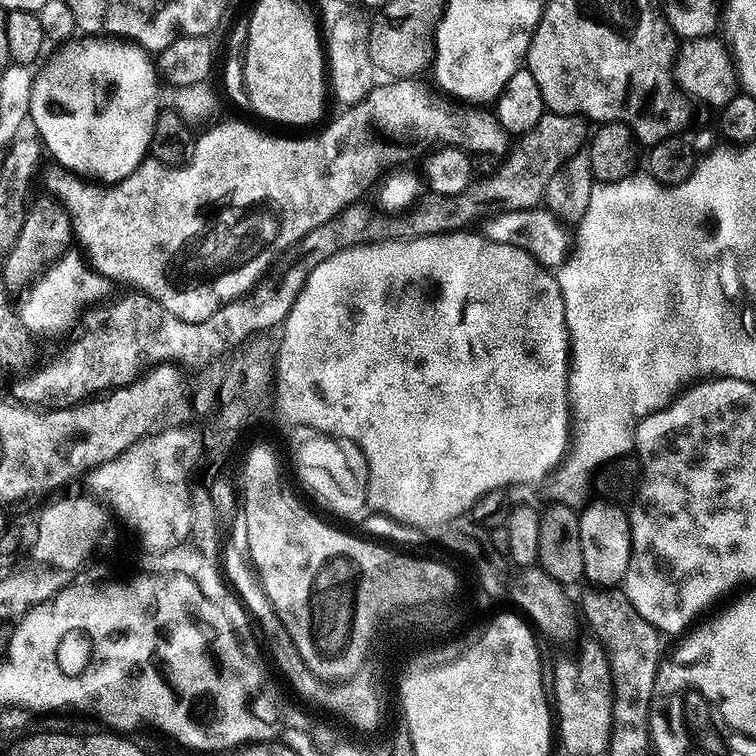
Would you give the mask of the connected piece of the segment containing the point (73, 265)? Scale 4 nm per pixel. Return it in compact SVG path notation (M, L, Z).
M72 250L65 252L31 285L25 304L18 308L20 321L24 323L26 331L33 334L41 332L44 336L56 336L59 332L75 326L80 311L87 304L102 299L111 288L114 288L113 281L89 267L83 255L75 256L74 253Z

